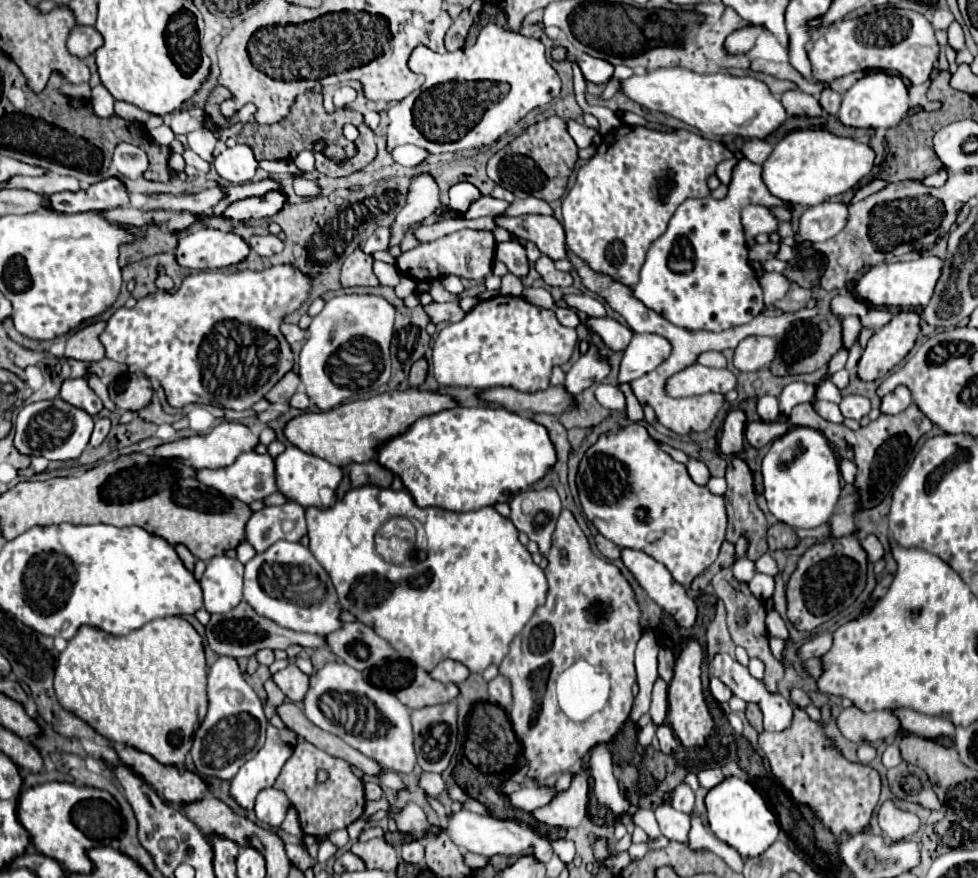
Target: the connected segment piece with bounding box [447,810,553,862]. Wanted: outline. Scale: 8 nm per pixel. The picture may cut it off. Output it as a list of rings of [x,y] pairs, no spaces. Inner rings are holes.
[[[461,810],[457,814],[451,814],[449,816],[449,828],[447,828],[447,834],[451,836],[451,840],[459,846],[459,848],[465,848],[467,852],[473,852],[473,854],[481,854],[481,856],[495,856],[495,854],[503,854],[503,856],[517,856],[529,848],[535,850],[535,856],[537,860],[541,862],[549,862],[551,856],[553,856],[553,850],[551,846],[535,836],[529,828],[523,828],[523,826],[517,826],[515,822],[511,820],[499,820],[499,818],[493,818],[493,816],[481,816],[481,814],[473,814],[473,812],[467,812],[467,810]]]

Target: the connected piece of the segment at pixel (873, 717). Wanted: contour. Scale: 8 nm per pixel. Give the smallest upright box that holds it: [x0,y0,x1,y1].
[837,706,901,742]

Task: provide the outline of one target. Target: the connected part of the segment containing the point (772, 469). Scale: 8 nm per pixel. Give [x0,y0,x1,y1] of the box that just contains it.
[761,428,841,528]

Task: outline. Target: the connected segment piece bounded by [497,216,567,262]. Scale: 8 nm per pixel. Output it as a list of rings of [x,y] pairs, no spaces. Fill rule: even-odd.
[[[519,216],[519,218],[497,218],[497,226],[517,234],[523,240],[531,240],[541,254],[553,262],[567,258],[565,230],[555,216]]]

